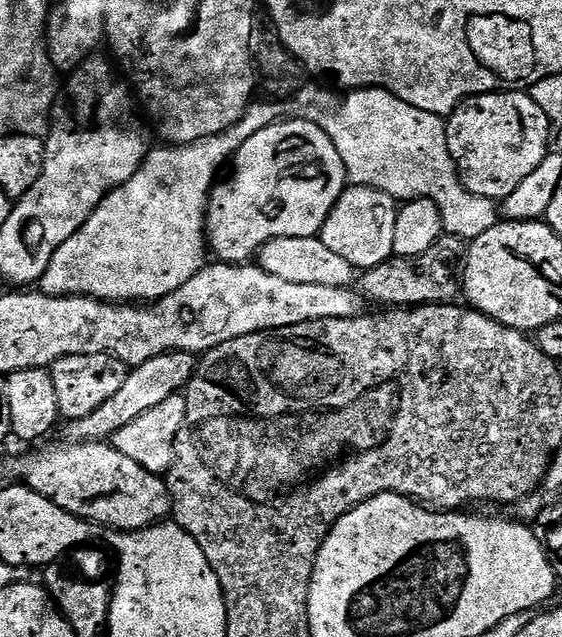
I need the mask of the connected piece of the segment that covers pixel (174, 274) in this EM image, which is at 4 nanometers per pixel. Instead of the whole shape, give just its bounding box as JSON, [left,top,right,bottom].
[40,85,500,301]

